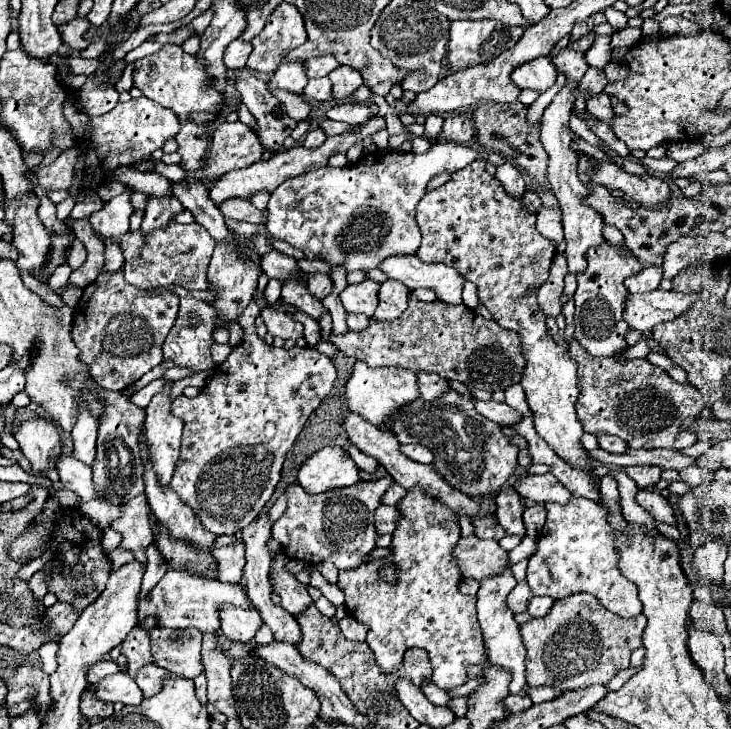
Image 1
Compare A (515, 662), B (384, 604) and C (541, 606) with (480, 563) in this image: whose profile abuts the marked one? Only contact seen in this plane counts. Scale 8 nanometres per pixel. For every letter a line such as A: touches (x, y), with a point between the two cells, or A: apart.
A: touches (495, 575)
B: touches (457, 559)
C: apart

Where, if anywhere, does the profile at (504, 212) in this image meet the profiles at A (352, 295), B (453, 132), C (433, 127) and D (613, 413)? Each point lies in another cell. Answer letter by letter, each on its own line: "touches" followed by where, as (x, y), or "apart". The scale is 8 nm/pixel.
A: apart
B: apart
C: apart
D: touches (578, 389)

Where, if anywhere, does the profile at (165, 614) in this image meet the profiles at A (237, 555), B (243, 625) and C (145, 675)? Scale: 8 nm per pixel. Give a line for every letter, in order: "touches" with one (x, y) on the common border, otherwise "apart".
A: touches (227, 582)
B: touches (230, 604)
C: apart

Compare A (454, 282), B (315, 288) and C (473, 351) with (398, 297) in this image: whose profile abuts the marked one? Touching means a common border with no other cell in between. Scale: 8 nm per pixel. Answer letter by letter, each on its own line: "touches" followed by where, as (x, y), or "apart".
A: touches (401, 282)
B: apart
C: touches (398, 316)

